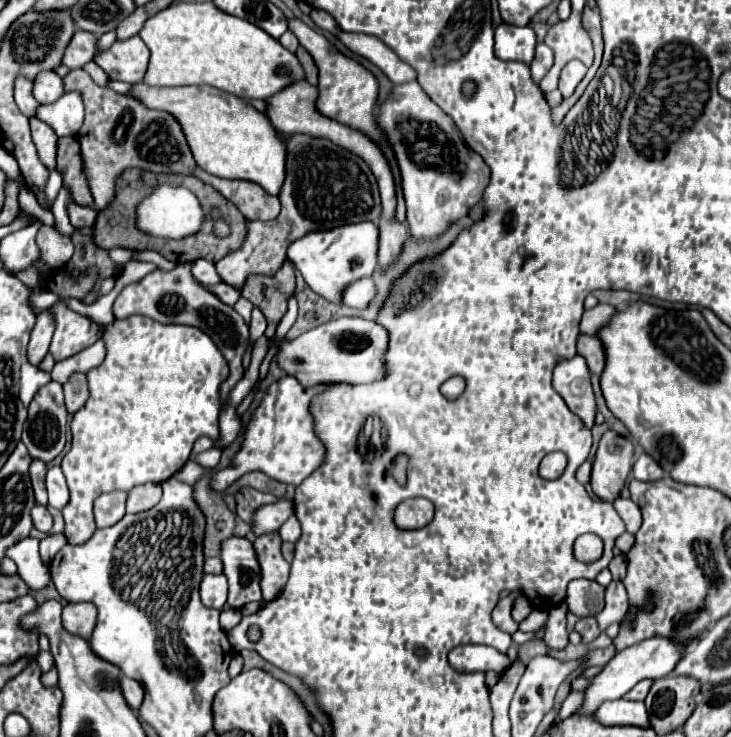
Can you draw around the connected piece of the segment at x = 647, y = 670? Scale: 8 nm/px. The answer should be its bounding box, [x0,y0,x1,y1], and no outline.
[575,637,683,717]

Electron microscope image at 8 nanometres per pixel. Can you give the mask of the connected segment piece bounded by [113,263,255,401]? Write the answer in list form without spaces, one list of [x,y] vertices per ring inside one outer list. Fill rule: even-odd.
[[[177,265],[173,271],[161,271],[155,269],[153,273],[145,275],[141,281],[131,283],[129,287],[125,287],[113,305],[113,315],[115,319],[127,319],[131,315],[145,315],[151,317],[159,323],[179,323],[179,325],[193,325],[203,329],[219,347],[219,351],[223,353],[223,357],[229,363],[231,375],[229,379],[223,383],[221,387],[221,399],[225,401],[231,385],[237,383],[237,379],[241,379],[241,359],[245,355],[245,351],[255,347],[255,341],[251,341],[249,335],[249,325],[243,321],[243,317],[229,305],[225,305],[215,293],[211,293],[209,289],[205,289],[191,273],[191,265]]]

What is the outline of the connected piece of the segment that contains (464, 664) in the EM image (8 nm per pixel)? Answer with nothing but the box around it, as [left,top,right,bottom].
[449,645,513,671]

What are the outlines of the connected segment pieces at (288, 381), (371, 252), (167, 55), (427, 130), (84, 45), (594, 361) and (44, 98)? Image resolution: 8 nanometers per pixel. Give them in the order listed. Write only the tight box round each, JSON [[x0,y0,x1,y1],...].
[[213,375,327,491],[287,221,379,303],[139,1,305,99],[377,83,489,241],[63,31,97,69],[577,333,605,379],[35,71,63,105]]

